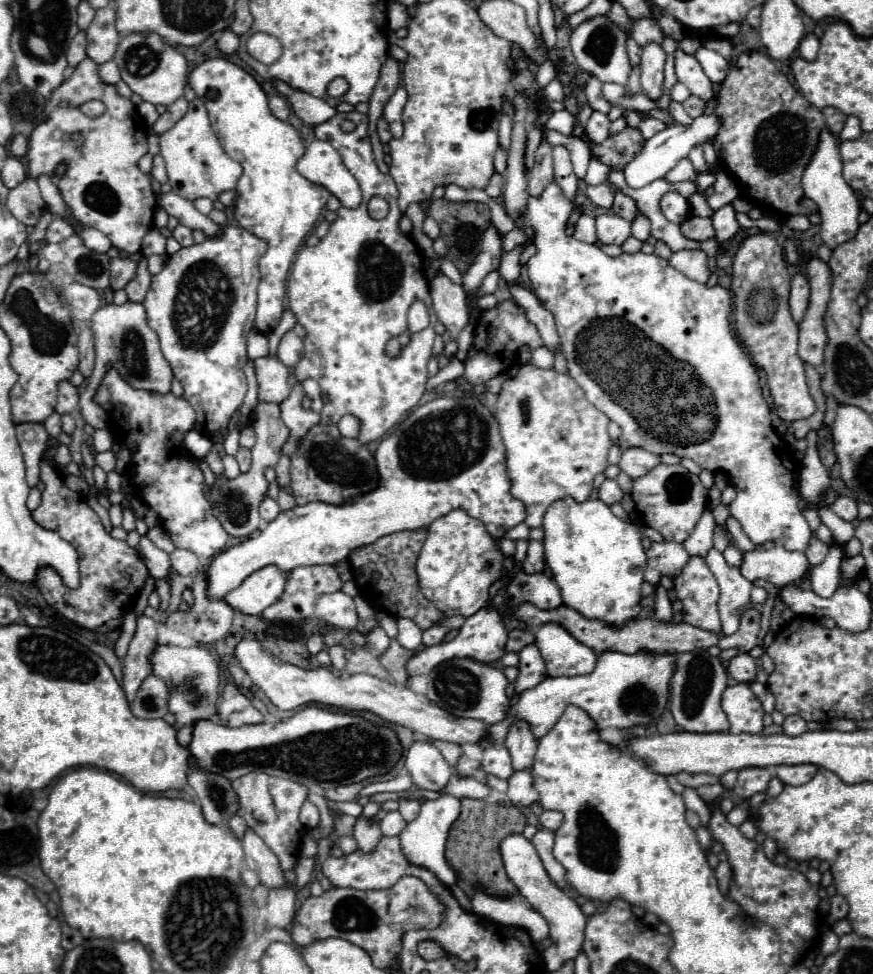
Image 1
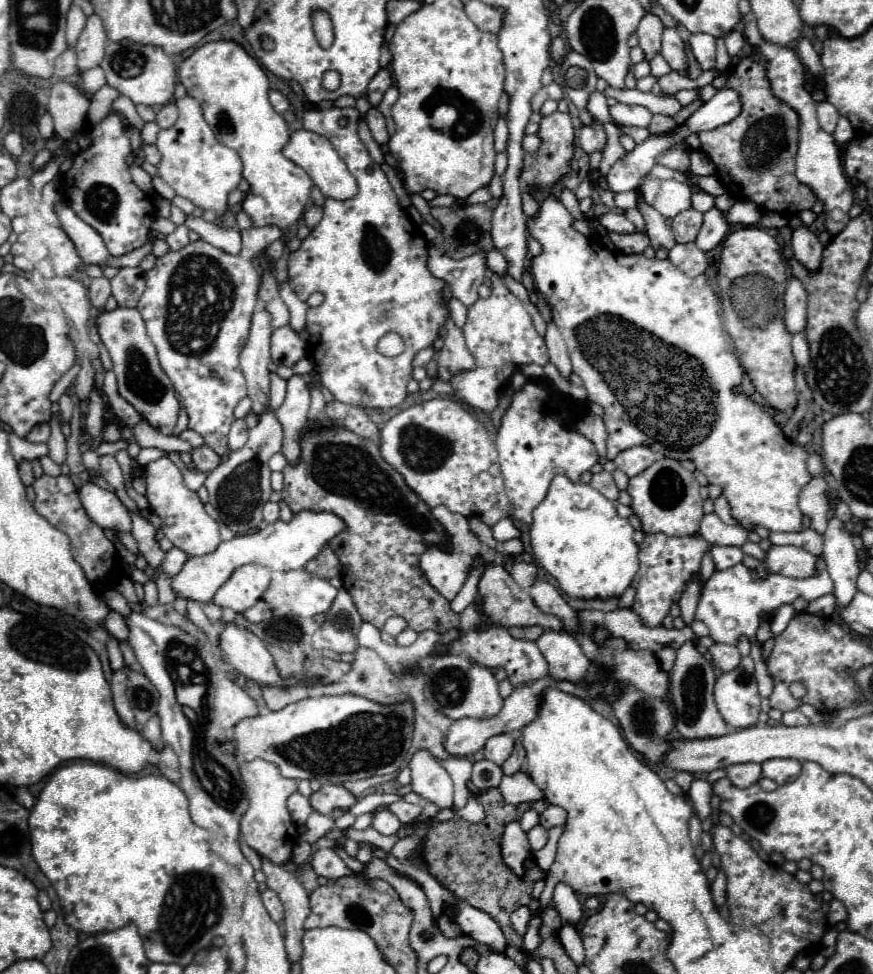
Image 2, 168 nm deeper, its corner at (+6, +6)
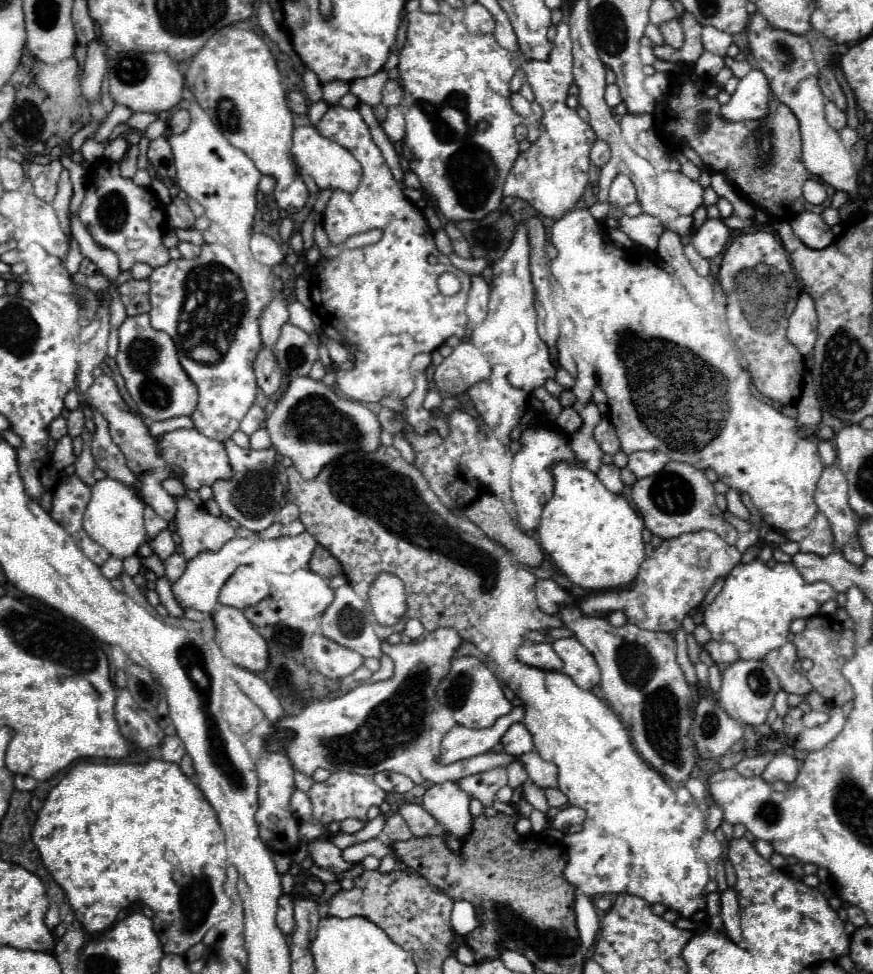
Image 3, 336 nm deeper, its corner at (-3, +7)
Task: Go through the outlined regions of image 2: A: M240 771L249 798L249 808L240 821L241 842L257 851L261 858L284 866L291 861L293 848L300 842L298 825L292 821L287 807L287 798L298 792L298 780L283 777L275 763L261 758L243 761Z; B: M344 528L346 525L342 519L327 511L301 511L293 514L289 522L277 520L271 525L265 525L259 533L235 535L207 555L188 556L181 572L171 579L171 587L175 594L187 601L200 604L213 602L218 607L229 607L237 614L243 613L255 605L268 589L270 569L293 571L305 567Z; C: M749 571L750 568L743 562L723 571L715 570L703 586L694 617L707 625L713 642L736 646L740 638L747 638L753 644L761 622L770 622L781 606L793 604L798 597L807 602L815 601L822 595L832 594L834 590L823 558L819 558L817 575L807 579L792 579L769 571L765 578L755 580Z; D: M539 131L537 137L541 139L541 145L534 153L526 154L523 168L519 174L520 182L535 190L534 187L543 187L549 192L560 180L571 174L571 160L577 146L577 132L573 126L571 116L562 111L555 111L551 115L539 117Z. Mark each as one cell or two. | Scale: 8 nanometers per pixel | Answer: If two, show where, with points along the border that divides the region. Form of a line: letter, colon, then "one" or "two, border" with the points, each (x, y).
A: one
B: two, border (269, 569), (260, 564), (242, 564), (218, 587), (210, 599), (211, 601)
C: one
D: one

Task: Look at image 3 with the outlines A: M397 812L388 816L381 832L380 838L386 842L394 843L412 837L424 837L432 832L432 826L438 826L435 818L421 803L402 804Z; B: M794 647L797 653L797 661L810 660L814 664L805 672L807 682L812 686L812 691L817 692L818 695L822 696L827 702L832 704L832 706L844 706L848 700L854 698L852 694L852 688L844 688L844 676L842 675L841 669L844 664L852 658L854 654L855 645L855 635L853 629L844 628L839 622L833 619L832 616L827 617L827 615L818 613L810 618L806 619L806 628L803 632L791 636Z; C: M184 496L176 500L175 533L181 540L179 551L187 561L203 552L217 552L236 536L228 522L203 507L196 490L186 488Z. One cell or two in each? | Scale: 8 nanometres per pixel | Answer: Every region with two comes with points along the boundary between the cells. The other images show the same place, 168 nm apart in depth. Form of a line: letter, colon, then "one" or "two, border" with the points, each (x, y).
A: two, border (398, 812), (406, 824), (413, 836)
B: one
C: one

